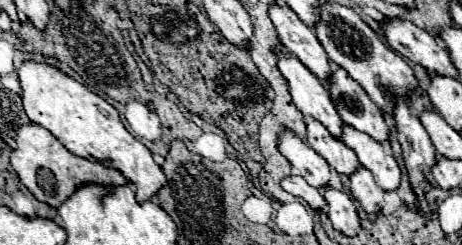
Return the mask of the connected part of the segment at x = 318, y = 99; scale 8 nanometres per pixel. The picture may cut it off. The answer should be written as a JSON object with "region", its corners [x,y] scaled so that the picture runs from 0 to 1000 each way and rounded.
{"region":[[[615,192],[602,249],[606,298],[619,314],[628,388],[636,429],[658,461],[658,478],[675,478],[693,494],[714,551],[736,567],[740,551],[740,486],[714,404],[710,363],[693,339],[684,306],[675,306],[636,224],[628,224]]]}

